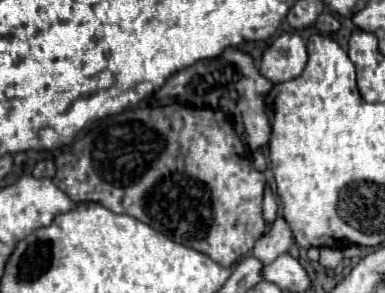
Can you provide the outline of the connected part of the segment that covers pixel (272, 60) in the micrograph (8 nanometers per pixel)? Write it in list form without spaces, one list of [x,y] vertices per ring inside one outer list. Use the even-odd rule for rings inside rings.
[[[282,33],[262,55],[260,73],[272,83],[284,83],[304,71],[306,43],[298,33]]]

